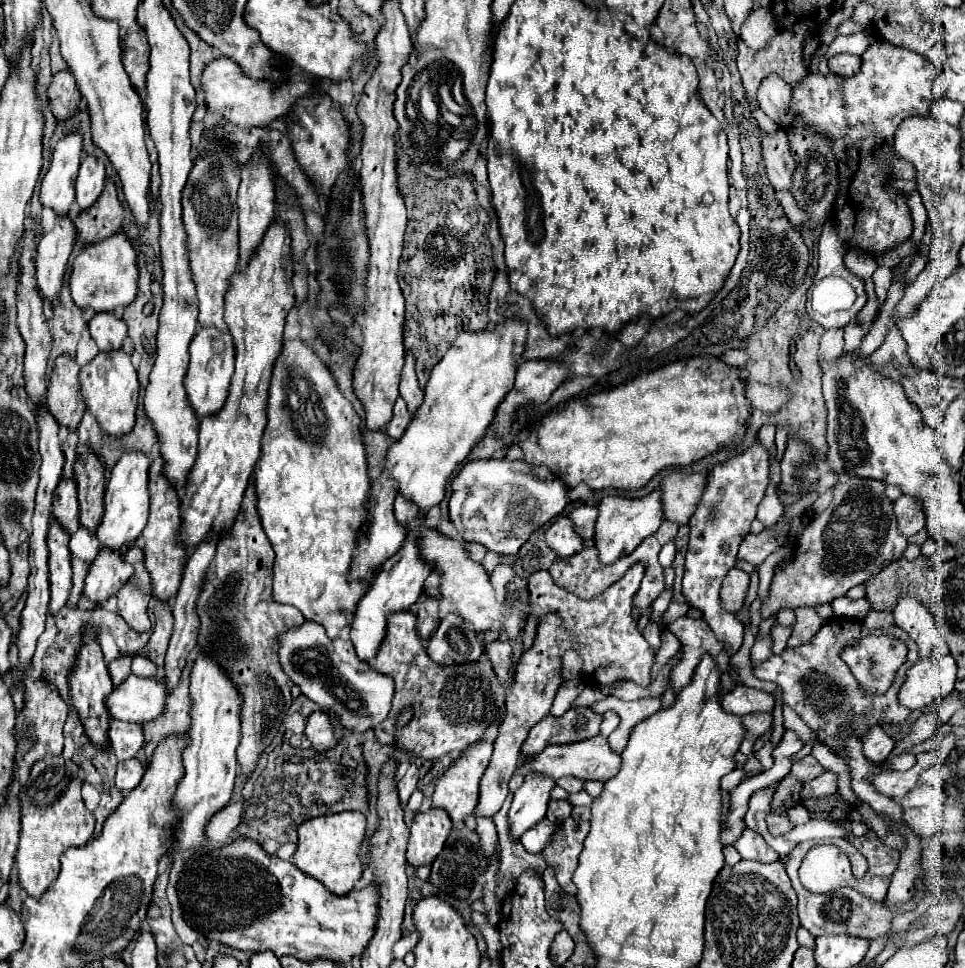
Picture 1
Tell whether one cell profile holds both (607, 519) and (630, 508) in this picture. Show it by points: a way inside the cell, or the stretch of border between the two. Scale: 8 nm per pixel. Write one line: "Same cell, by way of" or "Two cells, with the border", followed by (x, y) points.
Same cell, by way of (612, 506)

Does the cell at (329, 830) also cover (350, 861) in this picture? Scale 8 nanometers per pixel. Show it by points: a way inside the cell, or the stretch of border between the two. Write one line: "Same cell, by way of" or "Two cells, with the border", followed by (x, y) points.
Same cell, by way of (339, 845)

